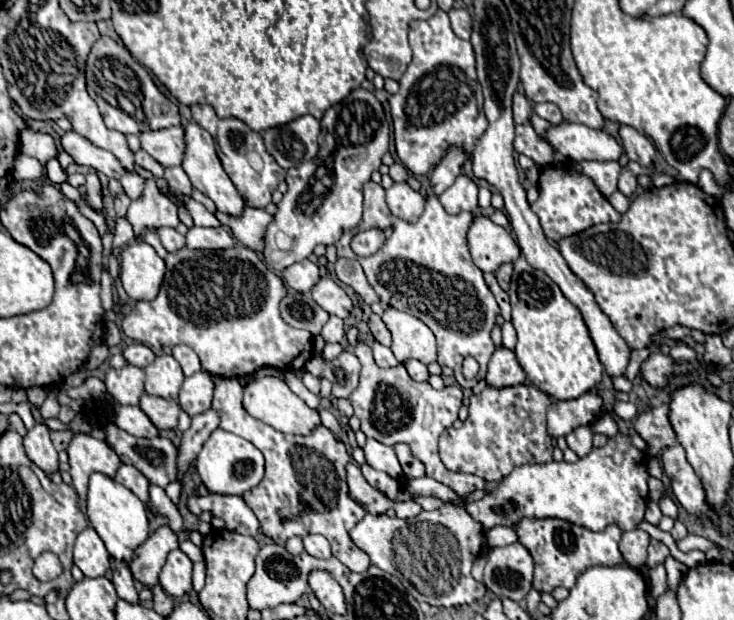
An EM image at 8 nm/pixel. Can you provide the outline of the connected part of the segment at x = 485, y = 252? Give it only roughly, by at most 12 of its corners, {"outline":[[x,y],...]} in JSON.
{"outline":[[476,215],[468,229],[474,265],[492,273],[520,247],[504,227]]}

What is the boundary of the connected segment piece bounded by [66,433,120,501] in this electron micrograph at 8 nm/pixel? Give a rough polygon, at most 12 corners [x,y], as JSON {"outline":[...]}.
{"outline":[[74,433],[66,453],[72,485],[86,499],[90,473],[120,465],[106,441]]}

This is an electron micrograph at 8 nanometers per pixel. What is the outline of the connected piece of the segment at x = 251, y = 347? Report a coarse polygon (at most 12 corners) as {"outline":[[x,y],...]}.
{"outline":[[248,247],[178,249],[122,321],[210,375],[296,369],[312,335]]}

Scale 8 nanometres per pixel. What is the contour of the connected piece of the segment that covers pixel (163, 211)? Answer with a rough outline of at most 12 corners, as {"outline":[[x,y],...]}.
{"outline":[[154,179],[132,201],[126,217],[134,231],[178,227],[170,205]]}

